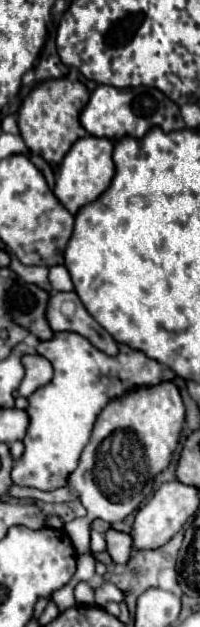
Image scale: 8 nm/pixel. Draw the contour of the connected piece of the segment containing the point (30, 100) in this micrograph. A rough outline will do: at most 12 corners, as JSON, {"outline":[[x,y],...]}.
{"outline":[[68,78],[40,82],[18,110],[28,150],[60,164],[86,136],[90,92]]}

